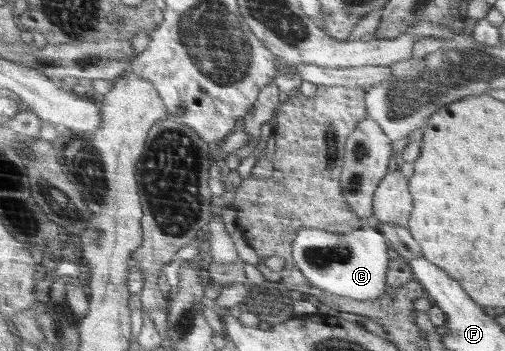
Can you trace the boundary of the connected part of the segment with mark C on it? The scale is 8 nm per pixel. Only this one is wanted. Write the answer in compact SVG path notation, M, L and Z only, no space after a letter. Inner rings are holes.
M366 225L352 232L352 248L347 244L345 235L348 233L337 234L322 229L302 228L302 233L297 232L292 243L292 258L297 270L305 274L313 287L322 291L358 300L380 298L387 288L387 267L390 260L384 235L378 228ZM339 236L346 243L341 242ZM355 243L358 243L360 249L355 249Z

